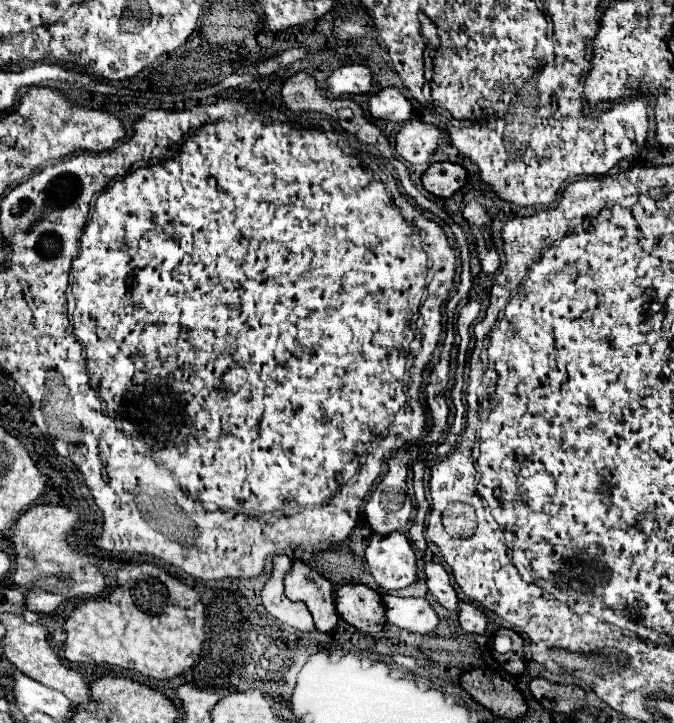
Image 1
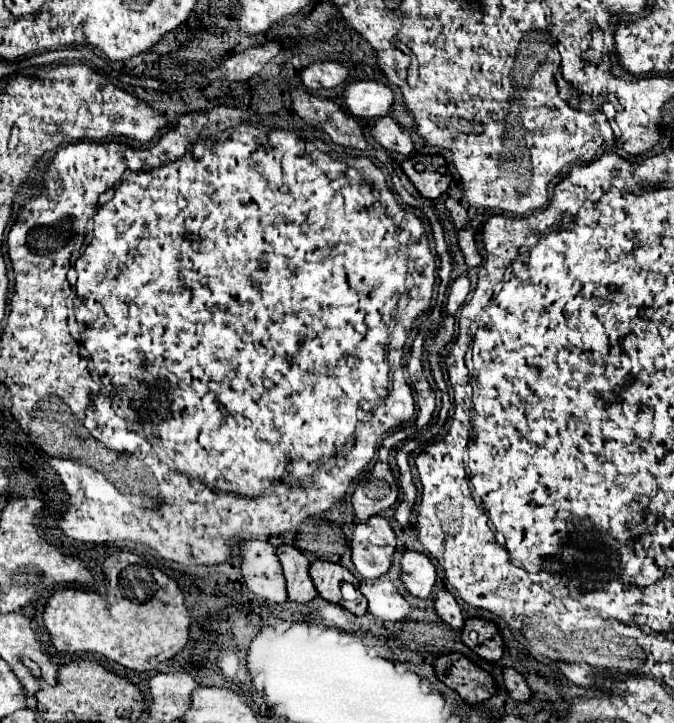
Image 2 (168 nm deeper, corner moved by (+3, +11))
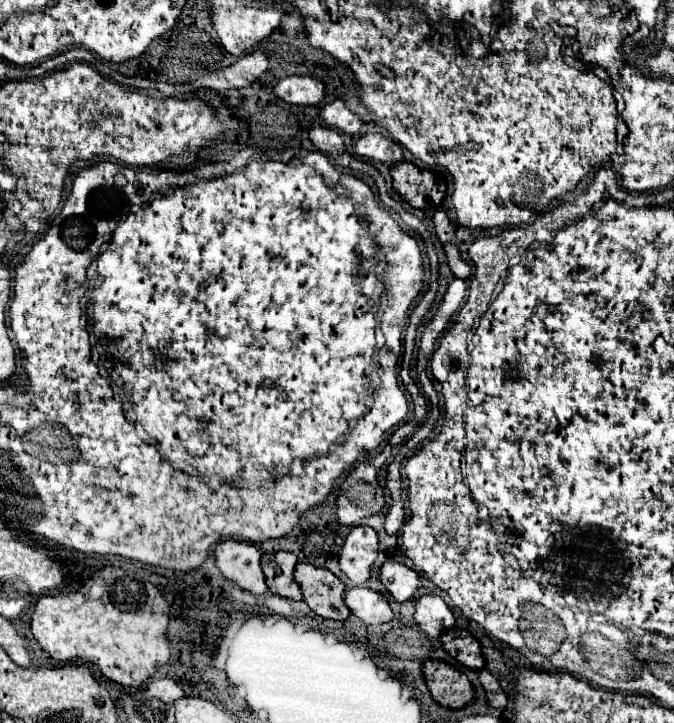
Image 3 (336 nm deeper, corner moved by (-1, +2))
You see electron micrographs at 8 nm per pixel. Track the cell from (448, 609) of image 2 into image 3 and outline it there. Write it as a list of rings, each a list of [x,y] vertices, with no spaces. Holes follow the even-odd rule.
[[[420,596],[416,598],[416,610],[414,610],[414,622],[432,638],[438,638],[442,630],[448,630],[454,626],[454,614],[446,606],[446,602],[440,596]]]

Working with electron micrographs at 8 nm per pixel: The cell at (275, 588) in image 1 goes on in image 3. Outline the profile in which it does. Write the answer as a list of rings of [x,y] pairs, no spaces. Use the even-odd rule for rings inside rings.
[[[224,540],[216,546],[214,558],[216,568],[240,588],[260,596],[268,590],[264,582],[264,574],[260,570],[260,556],[262,552],[250,542],[238,540]]]

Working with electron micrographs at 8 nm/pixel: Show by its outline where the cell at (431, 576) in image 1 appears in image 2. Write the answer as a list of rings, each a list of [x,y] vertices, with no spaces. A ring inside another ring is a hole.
[[[406,551],[400,563],[402,563],[402,581],[406,589],[420,599],[428,599],[438,579],[432,559],[418,551]]]

